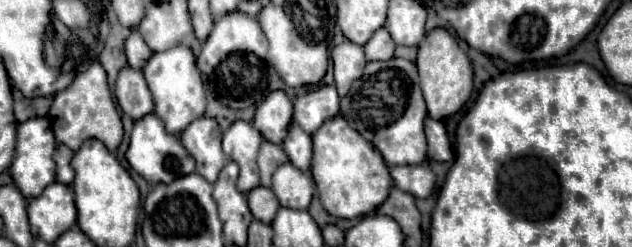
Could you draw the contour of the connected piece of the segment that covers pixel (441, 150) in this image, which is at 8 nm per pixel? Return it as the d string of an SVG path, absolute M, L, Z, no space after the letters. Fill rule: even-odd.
M428 116L424 126L426 126L426 138L428 138L428 158L440 160L440 162L450 160L452 158L452 146L450 146L444 124L440 120L434 120Z

